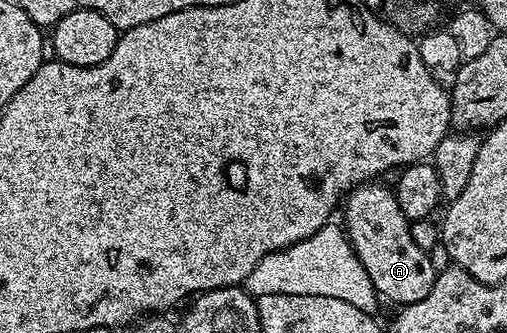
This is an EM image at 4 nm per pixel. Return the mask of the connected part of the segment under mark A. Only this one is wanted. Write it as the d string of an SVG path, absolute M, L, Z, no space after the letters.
M366 183L357 186L356 189L350 189L343 201L343 210L345 209L345 221L343 228L348 236L349 243L352 245L355 255L363 263L367 275L371 275L371 283L378 294L381 293L389 301L394 301L397 307L404 307L411 303L419 303L419 299L427 296L427 291L435 283L438 271L431 265L429 254L423 251L423 247L418 247L415 239L411 239L409 230L409 221L403 215L399 207L399 199L392 188L381 183Z

